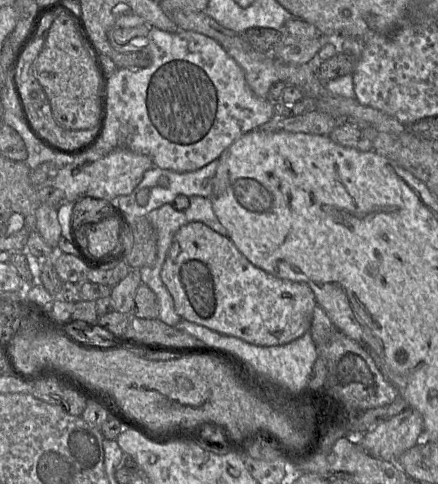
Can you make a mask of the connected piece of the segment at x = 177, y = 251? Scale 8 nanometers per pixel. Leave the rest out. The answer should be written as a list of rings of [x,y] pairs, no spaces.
[[[198,221],[188,222],[179,228],[179,230],[174,234],[163,262],[160,275],[163,283],[173,298],[175,311],[182,317],[182,319],[205,326],[222,334],[240,338],[248,343],[258,346],[284,345],[304,335],[311,327],[313,311],[317,305],[315,294],[308,284],[281,279],[256,267],[239,251],[228,236],[223,236],[211,229],[209,226]]]

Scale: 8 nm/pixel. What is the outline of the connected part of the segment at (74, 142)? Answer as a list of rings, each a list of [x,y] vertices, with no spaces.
[[[50,13],[43,18],[42,30],[44,33],[42,36],[38,37],[33,43],[31,43],[21,56],[18,67],[16,69],[15,77],[19,90],[21,104],[24,111],[24,116],[29,121],[31,126],[42,137],[50,141],[52,144],[73,151],[91,142],[98,135],[98,132],[94,132],[94,129],[71,130],[61,126],[55,120],[52,114],[49,99],[35,76],[35,61],[43,48],[51,25],[58,16],[58,13]]]

